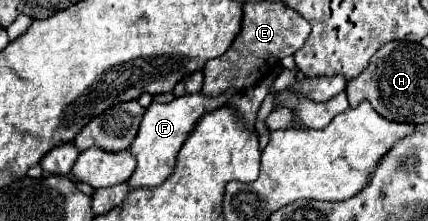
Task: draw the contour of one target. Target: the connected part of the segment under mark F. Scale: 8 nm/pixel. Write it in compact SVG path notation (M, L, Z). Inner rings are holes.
M230 91L224 95L218 95L218 97L206 97L202 93L196 93L196 95L176 97L170 103L152 103L146 109L144 119L140 123L140 131L130 145L130 151L134 153L138 165L136 165L136 171L132 173L132 177L128 179L128 185L132 189L160 185L172 173L178 151L184 145L184 141L190 137L190 133L194 131L200 117L224 107L228 103L228 99L230 99Z

